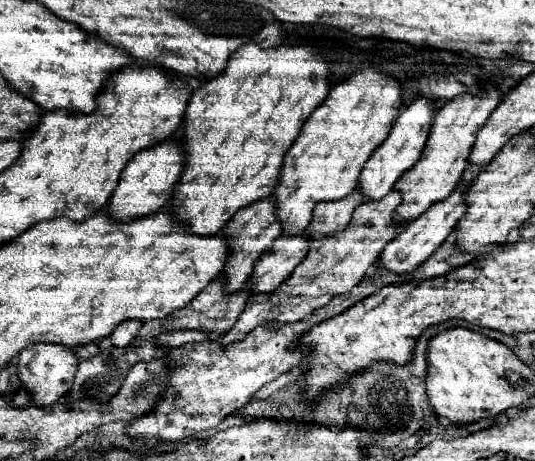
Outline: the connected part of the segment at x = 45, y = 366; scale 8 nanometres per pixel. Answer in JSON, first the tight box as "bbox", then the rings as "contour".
{"bbox":[17,345,77,407],"contour":[[[35,345],[21,351],[17,359],[17,377],[21,387],[31,395],[31,403],[37,407],[51,407],[61,397],[65,397],[73,385],[73,377],[77,371],[77,359],[73,351],[67,347],[51,347],[51,345]]]}

